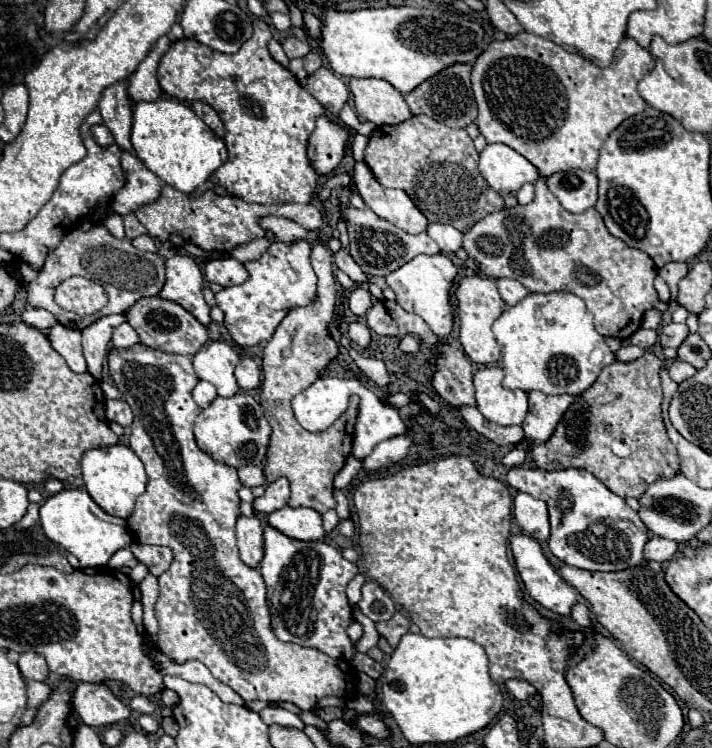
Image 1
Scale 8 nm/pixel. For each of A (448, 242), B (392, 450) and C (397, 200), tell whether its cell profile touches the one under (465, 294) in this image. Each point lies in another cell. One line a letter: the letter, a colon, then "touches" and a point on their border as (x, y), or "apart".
A: apart
B: apart
C: apart

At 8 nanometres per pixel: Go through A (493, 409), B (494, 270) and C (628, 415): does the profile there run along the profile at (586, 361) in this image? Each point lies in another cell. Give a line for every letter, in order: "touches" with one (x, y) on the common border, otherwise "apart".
A: touches (511, 389)
B: touches (581, 299)
C: touches (595, 378)

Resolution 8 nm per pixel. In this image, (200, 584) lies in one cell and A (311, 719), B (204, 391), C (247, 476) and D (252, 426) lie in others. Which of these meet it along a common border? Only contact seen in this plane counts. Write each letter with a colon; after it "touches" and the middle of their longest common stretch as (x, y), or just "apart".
A: touches (308, 709)
B: touches (193, 397)
C: touches (239, 478)
D: touches (204, 451)

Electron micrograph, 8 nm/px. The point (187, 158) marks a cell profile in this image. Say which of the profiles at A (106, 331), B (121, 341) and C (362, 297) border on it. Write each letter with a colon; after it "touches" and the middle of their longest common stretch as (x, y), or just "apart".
A: apart
B: apart
C: apart

